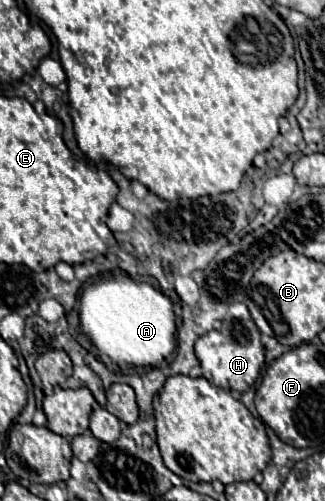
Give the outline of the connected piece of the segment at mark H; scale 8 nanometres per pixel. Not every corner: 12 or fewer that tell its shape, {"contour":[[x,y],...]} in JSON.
{"contour":[[212,330],[196,340],[204,378],[250,390],[264,366],[258,330],[248,344]]}

